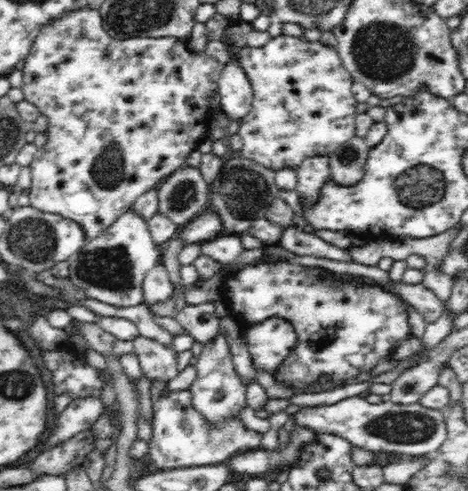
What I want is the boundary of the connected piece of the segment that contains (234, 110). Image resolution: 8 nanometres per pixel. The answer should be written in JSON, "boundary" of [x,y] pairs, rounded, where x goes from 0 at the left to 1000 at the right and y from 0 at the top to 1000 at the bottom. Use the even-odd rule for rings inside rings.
{"boundary":[[[491,120],[481,130],[464,171],[470,226],[489,246],[513,246],[532,230],[541,210],[541,181],[517,134],[504,122]]]}

